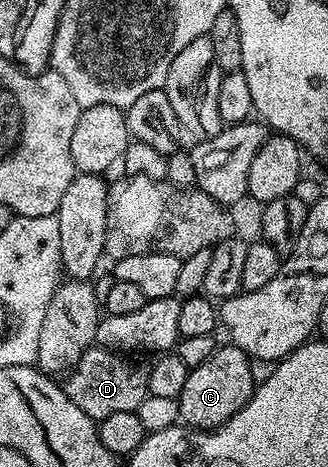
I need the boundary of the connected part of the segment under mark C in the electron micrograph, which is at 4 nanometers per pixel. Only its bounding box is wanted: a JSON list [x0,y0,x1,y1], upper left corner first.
[179,345,258,431]

